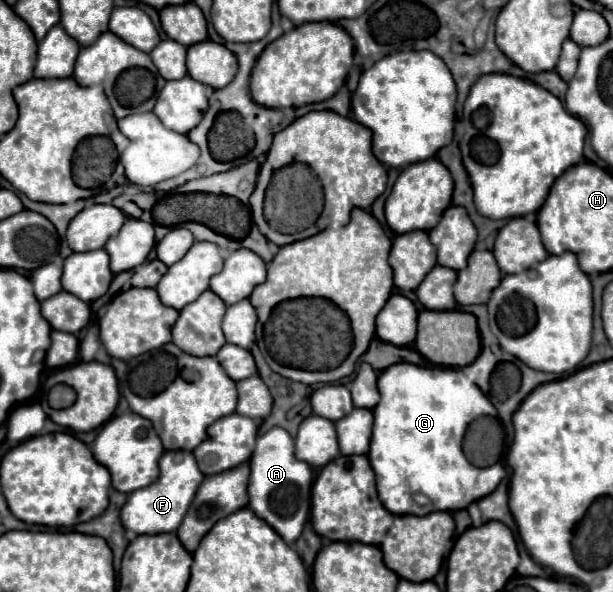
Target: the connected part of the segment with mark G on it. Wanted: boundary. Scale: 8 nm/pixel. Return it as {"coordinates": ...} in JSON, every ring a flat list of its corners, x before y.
{"coordinates":[[399,362,379,374,381,402,373,408,375,424,372,428,369,462,377,476,379,498,389,512,415,516,425,516,435,510,457,512,467,508,471,502,489,496,505,476,505,468,501,463,487,468,467,464,467,458,461,448,467,424,475,416,491,416,491,412,495,412,495,406,487,400,487,396,483,396,483,392,479,392,477,384,467,380,467,374,463,370,465,367,442,368]]}

